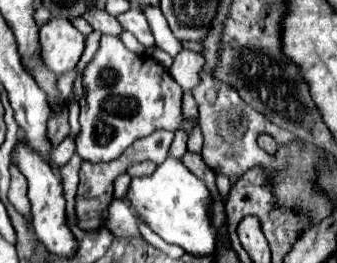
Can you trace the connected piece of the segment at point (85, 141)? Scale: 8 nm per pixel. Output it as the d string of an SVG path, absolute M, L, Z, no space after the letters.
M103 36L99 50L83 70L83 98L79 100L81 132L75 136L75 152L89 162L111 162L113 158L119 158L135 140L149 136L159 128L171 132L185 130L189 134L193 130L193 120L183 118L181 98L181 86L169 76L169 72L159 62L155 62L151 56L139 56L129 52L117 36Z

